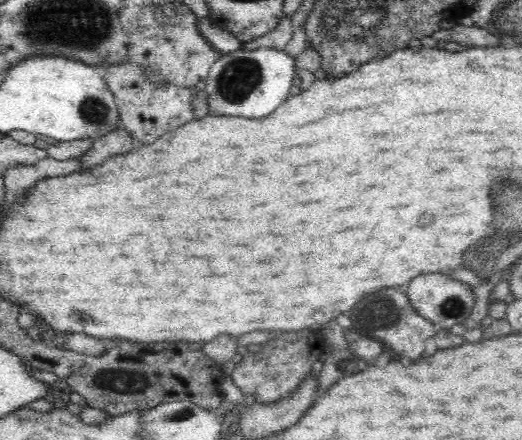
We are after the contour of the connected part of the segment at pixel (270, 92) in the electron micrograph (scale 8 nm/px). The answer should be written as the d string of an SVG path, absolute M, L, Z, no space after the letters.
M239 49L229 54L224 54L217 59L211 67L208 78L206 79L208 107L212 115L236 115L237 117L247 117L247 119L261 119L273 113L279 105L283 105L285 100L294 90L293 78L297 73L295 60L287 52L275 49L255 49L248 51Z

